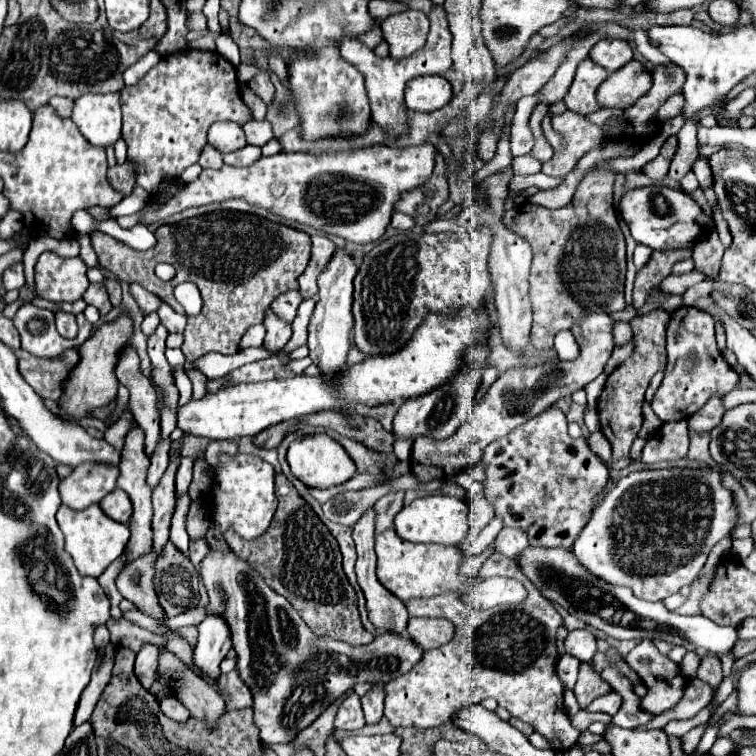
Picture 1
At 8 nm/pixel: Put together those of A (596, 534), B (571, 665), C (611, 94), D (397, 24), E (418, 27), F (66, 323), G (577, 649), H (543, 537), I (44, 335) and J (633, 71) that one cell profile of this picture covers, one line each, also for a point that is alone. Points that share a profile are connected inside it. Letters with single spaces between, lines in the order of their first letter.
A
B
C J
D E
F
G
H
I

